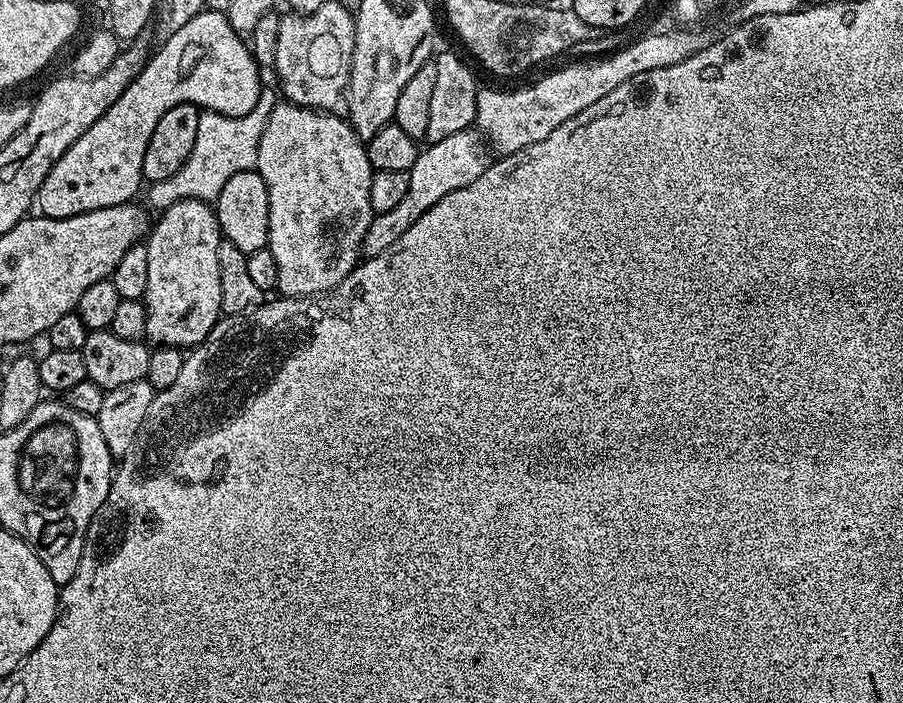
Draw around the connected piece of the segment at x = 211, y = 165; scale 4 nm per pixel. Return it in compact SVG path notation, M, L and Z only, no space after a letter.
M264 90L261 91L254 110L250 110L250 114L245 116L224 116L211 110L201 111L198 118L198 139L194 141L194 150L190 150L190 158L186 158L186 166L182 166L182 170L178 170L174 178L157 180L147 185L147 207L163 210L179 200L216 201L218 194L222 194L222 186L226 186L226 182L230 182L234 174L255 169L262 130L273 107L274 99L272 100L268 90Z

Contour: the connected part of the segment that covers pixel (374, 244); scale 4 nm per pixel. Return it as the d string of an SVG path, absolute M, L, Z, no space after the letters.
M472 130L450 134L450 138L442 138L442 142L431 142L427 147L421 151L420 157L408 173L410 186L406 190L406 198L402 198L402 202L398 202L394 210L373 215L362 249L365 257L377 256L390 250L394 242L398 242L398 238L402 238L402 234L406 234L406 230L410 230L410 226L414 226L414 222L418 222L418 218L426 214L426 210L442 202L446 194L462 190L462 186L470 186L470 182L474 182L478 174L486 171L490 163L489 153L482 147L481 137Z

